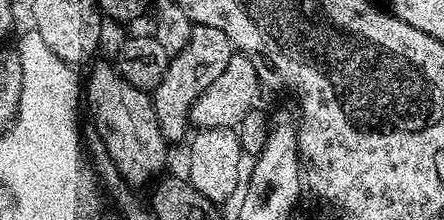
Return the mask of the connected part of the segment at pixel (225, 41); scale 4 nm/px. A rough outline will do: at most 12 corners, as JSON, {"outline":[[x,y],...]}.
{"outline":[[193,25],[151,95],[169,143],[189,137],[197,102],[226,72],[234,44]]}

